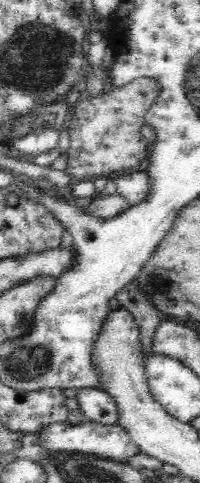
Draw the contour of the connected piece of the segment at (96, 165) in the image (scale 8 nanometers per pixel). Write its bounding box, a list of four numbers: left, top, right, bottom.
[64,65,161,181]

